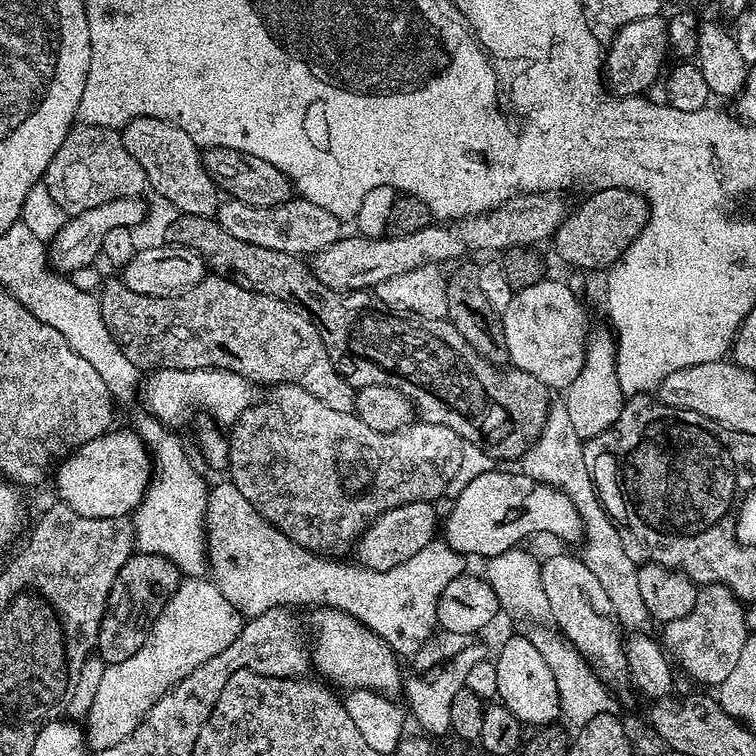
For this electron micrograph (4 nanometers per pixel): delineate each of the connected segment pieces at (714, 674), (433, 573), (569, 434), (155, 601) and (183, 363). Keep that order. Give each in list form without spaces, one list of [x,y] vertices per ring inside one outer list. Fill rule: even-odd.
[[[725,584],[703,585],[698,591],[694,610],[686,618],[667,621],[663,625],[663,647],[680,662],[683,670],[694,680],[712,686],[719,685],[730,676],[739,661],[739,655],[749,638],[745,622],[746,611]]]
[[[224,480],[209,489],[205,530],[207,565],[211,579],[241,616],[251,619],[272,608],[295,606],[294,604],[336,608],[366,625],[376,636],[382,637],[394,653],[406,660],[413,659],[437,629],[437,604],[446,587],[468,570],[467,557],[451,548],[442,538],[432,540],[413,557],[388,571],[374,571],[355,563],[340,563],[336,561],[339,559],[298,546],[289,536],[278,531],[264,515],[258,513],[257,508],[243,497],[242,492],[230,480]]]
[[[562,402],[553,403],[548,409],[548,418],[546,426],[542,428],[542,434],[537,440],[532,441],[526,454],[520,457],[518,468],[524,475],[564,492],[574,502],[586,533],[582,541],[583,562],[606,590],[616,620],[625,629],[643,629],[643,624],[649,623],[650,617],[646,610],[646,602],[642,602],[642,594],[638,591],[638,566],[632,561],[630,554],[626,554],[626,546],[618,534],[615,522],[600,503],[596,481],[592,478],[590,460],[586,455],[585,441],[578,438],[578,433],[574,431],[574,426],[570,422],[570,410],[566,410]]]
[[[133,551],[122,570],[118,570],[118,578],[114,578],[114,586],[108,595],[108,605],[94,641],[94,647],[97,648],[95,651],[105,665],[126,662],[126,658],[130,658],[130,654],[134,654],[134,650],[142,646],[162,606],[166,606],[181,579],[180,569],[174,562],[156,554]]]
[[[208,274],[194,286],[176,296],[147,296],[130,290],[123,279],[105,279],[98,292],[102,322],[118,342],[122,354],[130,358],[141,370],[167,368],[169,370],[194,370],[195,368],[221,368],[239,376],[245,376],[253,385],[297,384],[302,386],[318,402],[326,402],[330,410],[352,412],[356,406],[356,389],[330,362],[326,346],[318,334],[316,325],[300,311],[291,308],[273,296],[258,294],[249,288],[243,288],[235,280],[221,275]]]

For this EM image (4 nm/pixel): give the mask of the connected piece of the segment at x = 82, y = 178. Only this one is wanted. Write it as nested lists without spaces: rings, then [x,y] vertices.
[[[86,123],[73,127],[62,142],[62,146],[58,146],[54,158],[50,158],[50,166],[44,171],[42,183],[46,186],[50,198],[57,200],[68,216],[77,216],[82,214],[82,210],[102,206],[102,202],[114,202],[116,198],[140,196],[146,188],[142,166],[138,166],[134,154],[130,154],[130,150],[126,150],[120,132],[115,128],[103,128]]]

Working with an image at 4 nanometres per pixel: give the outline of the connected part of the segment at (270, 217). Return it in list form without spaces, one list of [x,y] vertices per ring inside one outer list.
[[[294,196],[286,203],[270,207],[252,206],[250,203],[228,198],[217,208],[215,218],[234,238],[250,242],[254,246],[299,256],[318,253],[340,240],[344,234],[343,221],[301,196]]]

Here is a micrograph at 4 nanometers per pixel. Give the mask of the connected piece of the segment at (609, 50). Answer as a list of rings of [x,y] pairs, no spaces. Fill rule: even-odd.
[[[663,15],[638,18],[616,32],[606,48],[604,75],[606,84],[616,96],[639,96],[647,93],[648,87],[660,76],[664,59],[670,56],[668,23]],[[613,88],[613,89],[612,89]]]

